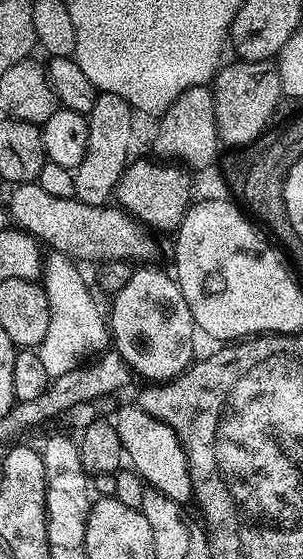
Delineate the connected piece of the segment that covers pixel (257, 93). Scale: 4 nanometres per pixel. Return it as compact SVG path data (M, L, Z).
M232 61L224 65L213 79L215 96L215 127L219 141L227 148L247 148L263 134L263 129L274 119L274 108L284 96L283 82L274 61Z

